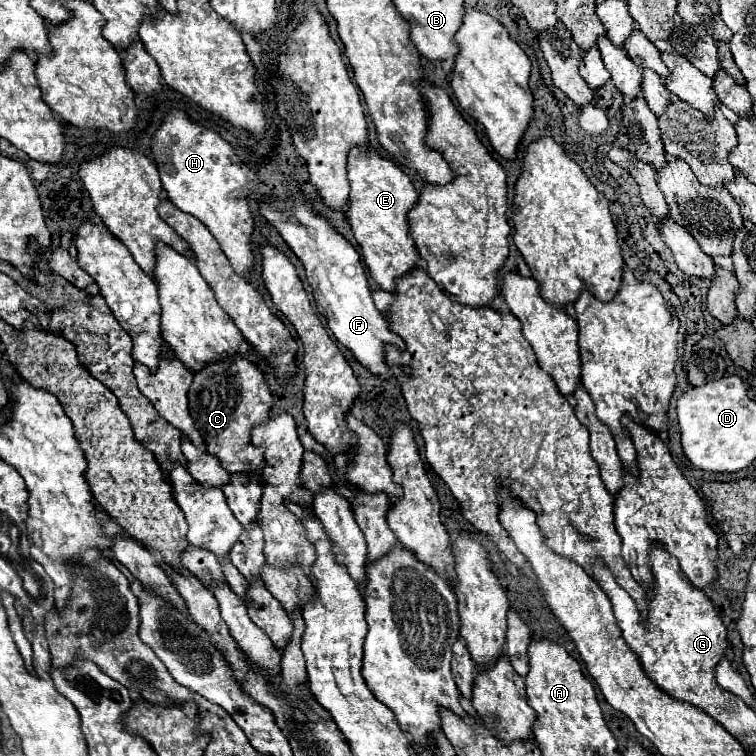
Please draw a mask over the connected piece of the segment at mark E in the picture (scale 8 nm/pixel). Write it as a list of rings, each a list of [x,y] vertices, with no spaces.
[[[369,145],[365,149],[351,149],[347,175],[351,193],[345,215],[361,247],[365,265],[369,267],[369,275],[385,291],[395,291],[395,277],[403,275],[415,265],[421,265],[421,257],[407,231],[407,213],[417,201],[417,191],[399,165],[395,165],[391,159],[385,159],[377,149]]]

